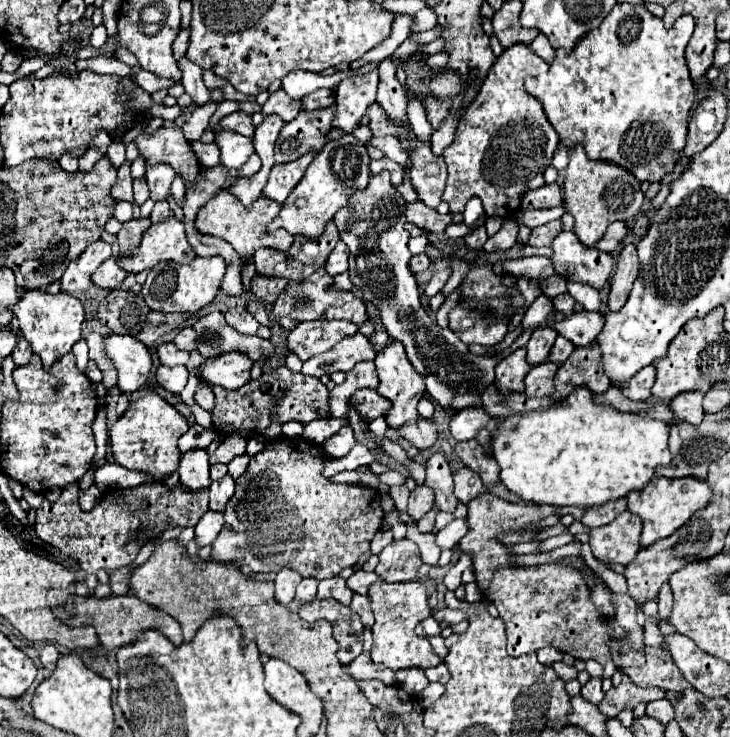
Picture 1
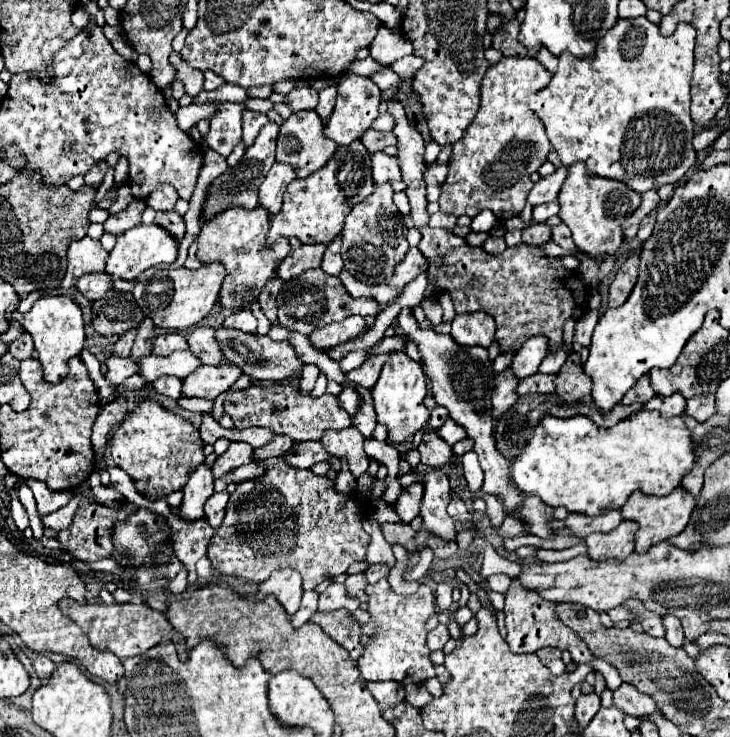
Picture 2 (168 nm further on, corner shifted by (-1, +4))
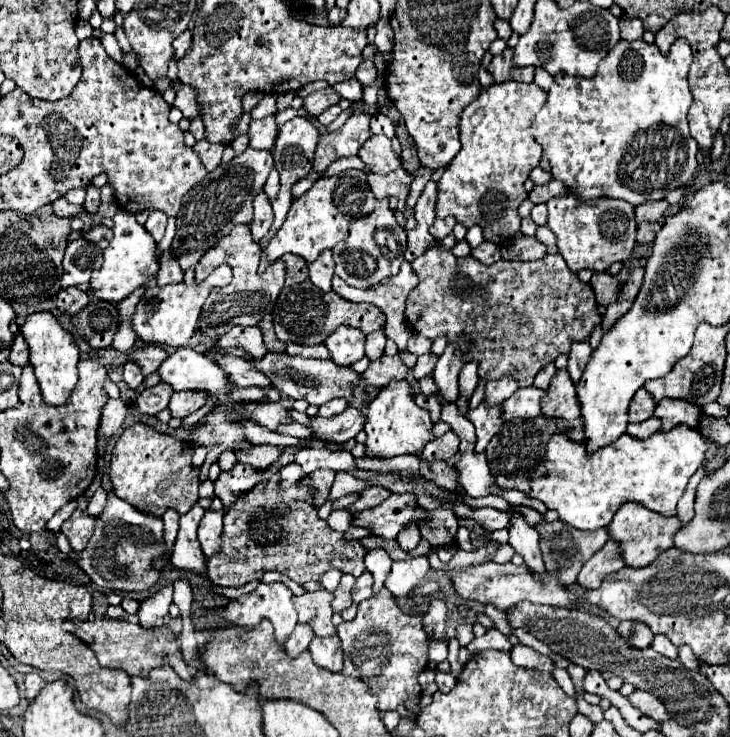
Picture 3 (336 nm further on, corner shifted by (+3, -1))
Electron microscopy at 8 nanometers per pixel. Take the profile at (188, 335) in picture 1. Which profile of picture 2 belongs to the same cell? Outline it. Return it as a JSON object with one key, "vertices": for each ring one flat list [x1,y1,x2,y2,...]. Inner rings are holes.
{"vertices":[[195,326,187,334,187,342,191,352,195,352,203,364,219,364,225,360,219,350,219,342,215,340,215,330,209,326]]}

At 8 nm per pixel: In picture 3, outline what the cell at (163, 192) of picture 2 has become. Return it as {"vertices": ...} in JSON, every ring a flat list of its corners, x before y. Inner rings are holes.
{"vertices":[[151,211,149,219,147,219,147,223,143,227,155,239,155,243,159,243,161,237,163,237,163,233,165,233,165,225,167,225,167,215,159,213,159,211]]}

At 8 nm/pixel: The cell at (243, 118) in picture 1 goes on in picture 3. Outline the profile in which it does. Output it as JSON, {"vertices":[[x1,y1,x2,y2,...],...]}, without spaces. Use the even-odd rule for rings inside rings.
{"vertices":[[265,117,265,119,259,119,259,121,251,121,249,137,251,137,251,143,249,143,251,147,271,151,275,147,275,139,277,139,275,117]]}

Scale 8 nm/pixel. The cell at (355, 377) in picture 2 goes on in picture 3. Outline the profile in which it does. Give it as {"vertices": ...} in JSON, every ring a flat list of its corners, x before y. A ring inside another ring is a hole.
{"vertices":[[395,355,395,357,379,357,377,361,371,361,369,369,363,373,365,381,371,381,371,385,379,385,385,387,389,381,397,379,405,379,409,373,409,367,405,367,405,363]]}

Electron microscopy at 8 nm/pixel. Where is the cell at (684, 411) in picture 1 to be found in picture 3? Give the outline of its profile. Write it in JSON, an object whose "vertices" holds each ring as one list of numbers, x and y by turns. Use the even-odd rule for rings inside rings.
{"vertices":[[655,417,643,421,643,423,629,423,627,427,627,435,635,437,635,439,647,439,651,437,651,433,655,433,659,429,659,421,655,421]]}

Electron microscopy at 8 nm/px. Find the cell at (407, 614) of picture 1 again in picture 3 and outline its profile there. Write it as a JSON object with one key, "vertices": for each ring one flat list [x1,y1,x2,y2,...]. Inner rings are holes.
{"vertices":[[387,587,373,595,371,599,359,603,357,617,353,621,341,623,337,635,341,639,341,649,345,655,345,677,357,677,365,681,379,697,379,711,397,711,401,717,411,721,421,713,421,687,417,683,419,673,427,667,427,633,423,629,423,619,417,615,405,615]]}

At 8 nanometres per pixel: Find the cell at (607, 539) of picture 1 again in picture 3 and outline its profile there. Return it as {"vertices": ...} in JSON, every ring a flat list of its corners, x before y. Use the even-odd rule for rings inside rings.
{"vertices":[[607,541,605,547,595,553,595,557,591,557,591,561,587,561,587,565,583,565,579,577,577,577,577,585,583,589,597,589,603,579,619,569,625,567,625,561,619,553,619,543,615,541]]}

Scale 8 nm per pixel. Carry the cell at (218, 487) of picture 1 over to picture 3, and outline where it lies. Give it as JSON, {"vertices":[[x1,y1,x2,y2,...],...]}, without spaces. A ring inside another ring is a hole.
{"vertices":[[205,511,199,523,199,543,207,557,213,557,221,551,223,535,223,511]]}

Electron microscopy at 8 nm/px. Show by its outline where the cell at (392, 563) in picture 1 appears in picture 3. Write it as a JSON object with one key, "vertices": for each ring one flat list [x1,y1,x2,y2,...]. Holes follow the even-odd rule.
{"vertices":[[365,571,353,585,353,603,361,603,361,601,369,599,373,595,371,587,373,587,373,575]]}

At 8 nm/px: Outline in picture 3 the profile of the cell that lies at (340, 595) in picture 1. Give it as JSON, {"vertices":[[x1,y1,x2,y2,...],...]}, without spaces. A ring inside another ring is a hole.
{"vertices":[[319,589,319,591,305,591,303,595,295,597,295,609,297,609,297,623,307,623,317,637,329,637,335,635,335,625,331,623,331,597,333,593]]}

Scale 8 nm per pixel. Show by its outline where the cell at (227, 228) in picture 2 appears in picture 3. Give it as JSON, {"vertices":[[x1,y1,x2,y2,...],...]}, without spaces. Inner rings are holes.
{"vertices":[[237,225,227,237,223,237,213,249,209,249,203,255,203,261,199,261,199,265,195,267,195,281,203,281,207,279,207,275,217,269,219,265,229,265,233,269,233,281,227,287,215,289,213,291,213,301,205,303,201,309,201,317,199,317,199,331,205,337,211,337,213,341,219,339,221,335,225,335,227,327,233,325,253,325,257,327,259,321,273,311,275,301,285,285,285,265,281,261,275,261,273,265,269,265,269,269,263,275,257,275,257,267,259,267,259,259,261,259,261,247,259,243,251,241,251,231,247,225]]}

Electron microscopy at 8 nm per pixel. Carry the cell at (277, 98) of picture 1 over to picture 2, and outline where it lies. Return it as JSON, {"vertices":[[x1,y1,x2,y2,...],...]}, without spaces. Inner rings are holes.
{"vertices":[[297,80,295,88,287,94,287,106,293,112,301,112,301,110,313,110,317,106,317,98,319,92,305,80]]}

